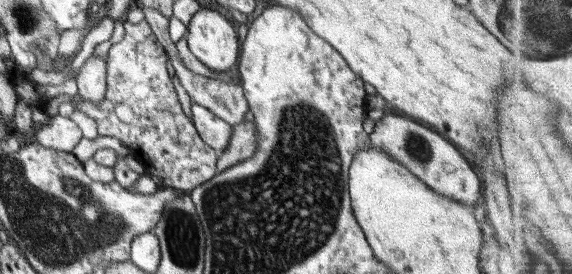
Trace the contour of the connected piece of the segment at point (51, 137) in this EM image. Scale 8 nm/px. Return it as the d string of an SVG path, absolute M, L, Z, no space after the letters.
M60 114L50 117L48 124L36 124L35 130L39 145L65 153L74 153L83 138L76 122Z

